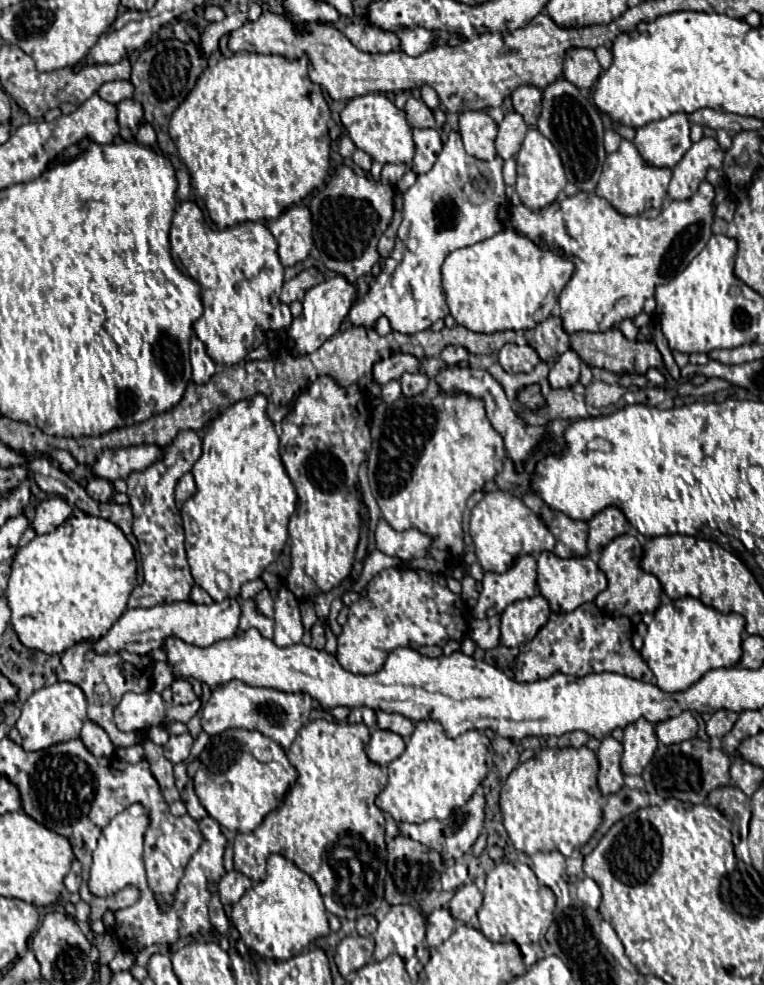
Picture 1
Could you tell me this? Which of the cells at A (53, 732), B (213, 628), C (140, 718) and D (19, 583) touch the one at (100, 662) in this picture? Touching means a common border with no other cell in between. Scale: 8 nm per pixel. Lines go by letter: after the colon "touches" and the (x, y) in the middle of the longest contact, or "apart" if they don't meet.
A: touches (81, 690)
B: touches (117, 651)
C: touches (118, 704)
D: touches (77, 643)

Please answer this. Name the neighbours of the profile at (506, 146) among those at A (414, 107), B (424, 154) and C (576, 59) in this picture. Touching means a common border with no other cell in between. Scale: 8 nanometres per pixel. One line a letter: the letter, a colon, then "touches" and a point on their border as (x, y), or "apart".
A: apart
B: apart
C: apart

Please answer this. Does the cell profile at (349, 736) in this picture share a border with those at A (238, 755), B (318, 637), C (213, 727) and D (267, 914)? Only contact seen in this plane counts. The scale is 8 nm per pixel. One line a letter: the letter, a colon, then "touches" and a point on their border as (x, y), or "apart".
A: touches (282, 798)
B: apart
C: touches (297, 734)
D: touches (300, 869)

